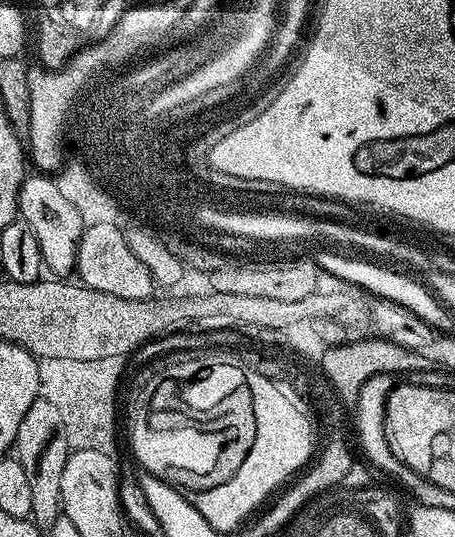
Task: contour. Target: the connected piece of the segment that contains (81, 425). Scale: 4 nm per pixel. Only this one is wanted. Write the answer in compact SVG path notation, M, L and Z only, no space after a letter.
M49 357L39 363L40 396L60 410L64 435L71 451L94 449L114 456L116 451L116 394L120 376L124 374L121 357L80 362L79 359Z

